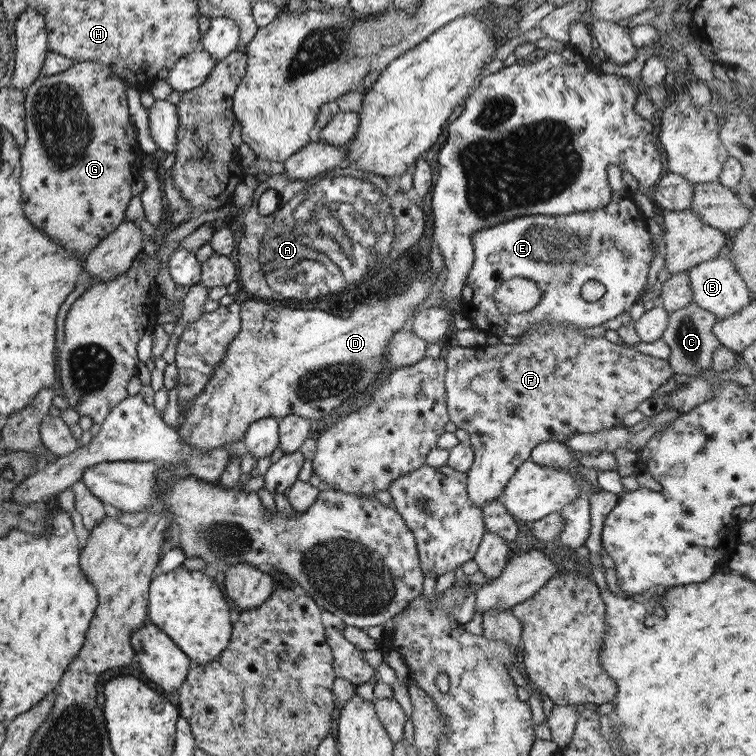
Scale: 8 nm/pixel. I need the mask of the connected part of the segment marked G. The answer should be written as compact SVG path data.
M81 61L70 63L64 71L57 74L35 79L24 91L26 141L20 148L21 174L19 175L19 186L21 186L21 194L23 194L23 212L25 212L25 218L31 222L31 226L45 232L49 238L55 239L63 250L71 252L77 258L87 257L87 254L102 238L113 232L119 224L125 222L125 209L132 198L130 187L134 182L135 171L143 158L143 152L135 140L135 127L129 119L124 85L124 81L105 64Z

